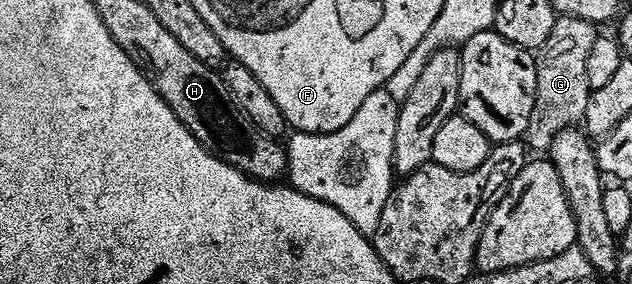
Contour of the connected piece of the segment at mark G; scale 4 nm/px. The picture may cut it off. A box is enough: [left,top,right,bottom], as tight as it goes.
[526,16,597,153]

